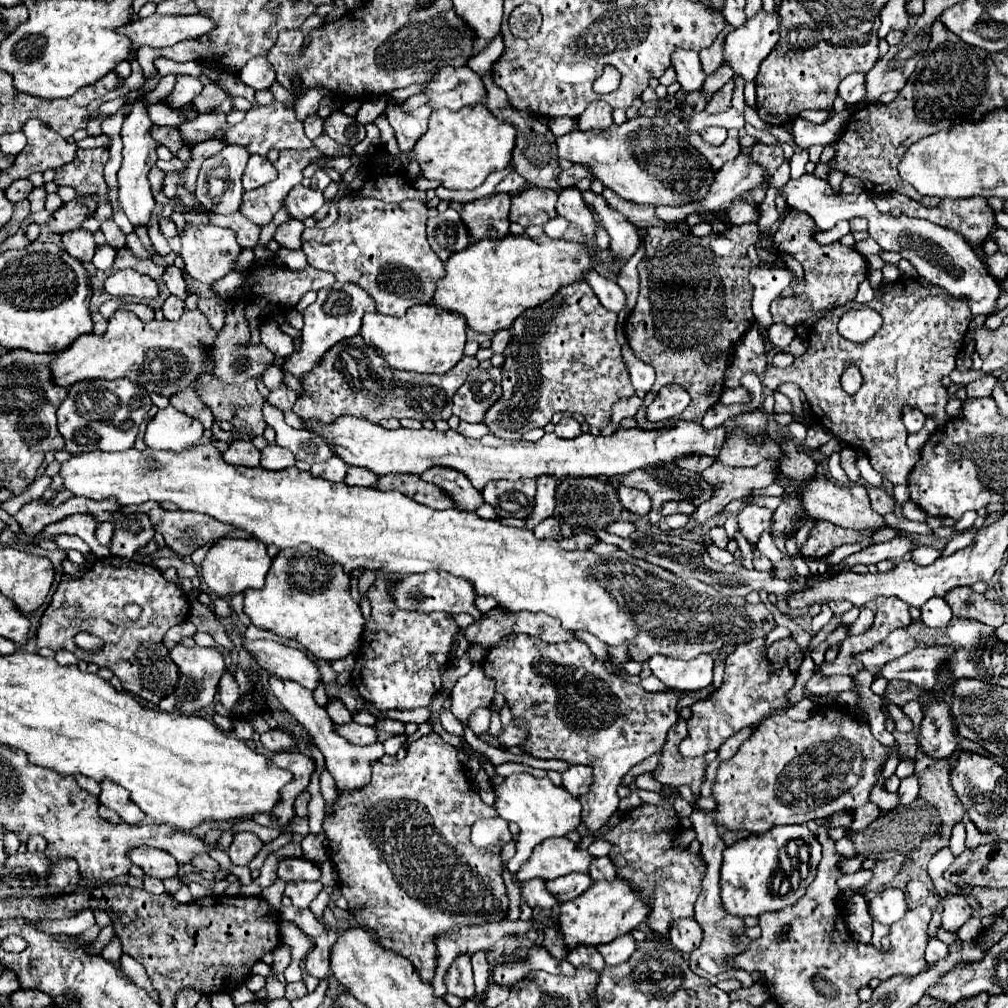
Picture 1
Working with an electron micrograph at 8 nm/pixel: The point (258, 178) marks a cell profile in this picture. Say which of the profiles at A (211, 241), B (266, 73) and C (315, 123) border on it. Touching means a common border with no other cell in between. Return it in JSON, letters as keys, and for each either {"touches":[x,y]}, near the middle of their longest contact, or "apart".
{"A":"apart","B":"apart","C":"apart"}

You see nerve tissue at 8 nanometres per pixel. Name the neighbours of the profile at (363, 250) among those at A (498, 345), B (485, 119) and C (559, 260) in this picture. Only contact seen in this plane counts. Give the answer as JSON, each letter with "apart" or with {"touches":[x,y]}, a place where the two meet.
{"A":"apart","B":"apart","C":{"touches":[437,280]}}

